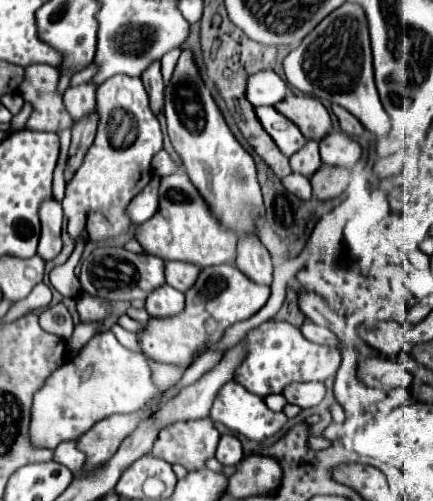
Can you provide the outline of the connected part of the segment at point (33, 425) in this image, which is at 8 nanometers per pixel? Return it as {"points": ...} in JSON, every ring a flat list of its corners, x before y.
{"points":[[112,332,96,334,68,364,56,368,46,384,34,394,30,414,30,444,34,448,56,448,60,442,76,440,98,420,112,414,130,414,146,406,158,394,152,382,148,358,124,348]]}

